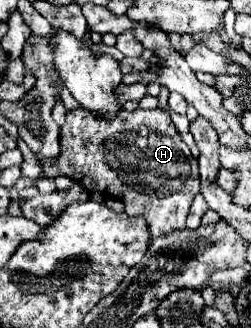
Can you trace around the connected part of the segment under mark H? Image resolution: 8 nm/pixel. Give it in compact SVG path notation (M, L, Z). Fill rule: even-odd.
M83 107L67 111L65 125L61 127L61 159L55 159L53 163L41 163L41 167L43 177L47 179L65 175L89 193L103 193L107 197L123 201L125 211L131 217L143 217L147 221L151 237L161 237L177 229L185 229L185 217L201 185L197 159L183 143L179 131L171 123L171 117L161 109L121 109L113 119L101 119L97 117L97 113L85 111Z

